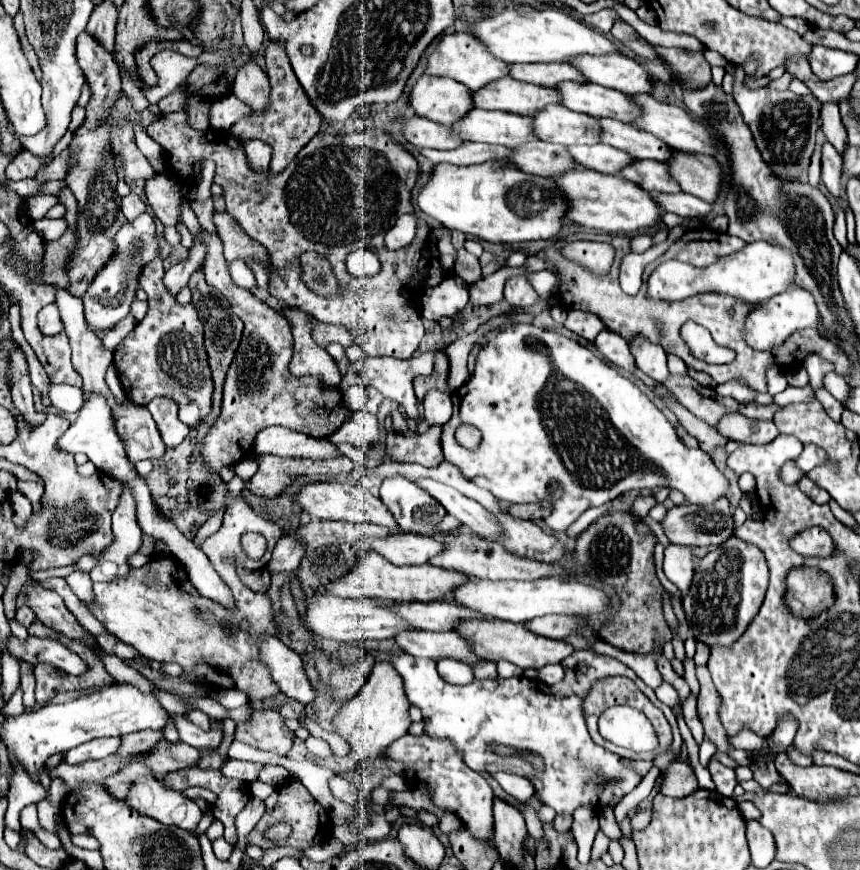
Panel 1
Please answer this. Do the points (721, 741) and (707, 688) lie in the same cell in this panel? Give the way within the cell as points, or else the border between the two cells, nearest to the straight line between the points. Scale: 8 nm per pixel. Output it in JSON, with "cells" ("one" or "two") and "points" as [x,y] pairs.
{"cells":"one","points":[[712,715]]}

